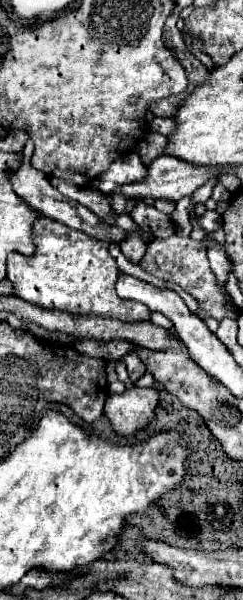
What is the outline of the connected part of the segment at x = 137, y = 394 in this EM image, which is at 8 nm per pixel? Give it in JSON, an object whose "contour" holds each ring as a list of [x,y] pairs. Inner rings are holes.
{"contour":[[[128,387],[122,395],[108,395],[104,413],[112,421],[112,427],[118,435],[134,435],[152,421],[156,401],[156,389]]]}

